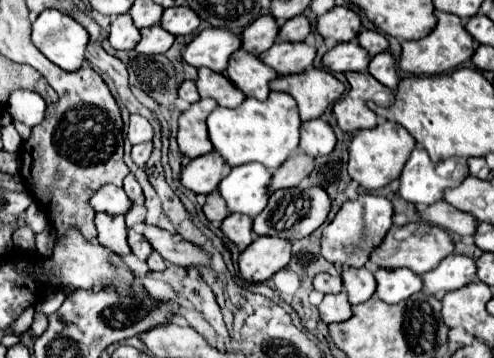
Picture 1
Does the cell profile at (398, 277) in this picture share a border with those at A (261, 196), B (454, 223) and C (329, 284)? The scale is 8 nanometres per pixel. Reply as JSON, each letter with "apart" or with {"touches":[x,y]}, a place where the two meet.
{"A":"apart","B":"apart","C":"apart"}

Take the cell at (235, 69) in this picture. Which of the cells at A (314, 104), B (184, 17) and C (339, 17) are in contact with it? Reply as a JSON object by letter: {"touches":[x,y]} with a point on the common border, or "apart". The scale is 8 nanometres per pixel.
{"A":{"touches":[270,81]},"B":"apart","C":"apart"}

